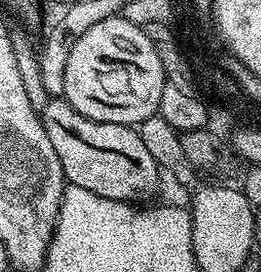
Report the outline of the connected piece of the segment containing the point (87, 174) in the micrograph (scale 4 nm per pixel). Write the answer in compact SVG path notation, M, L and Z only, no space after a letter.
M64 97L50 98L39 114L51 146L59 153L59 165L63 165L65 178L72 186L91 189L99 197L124 203L149 199L156 193L163 171L143 145L139 131L130 124L91 121L91 117L83 117Z

